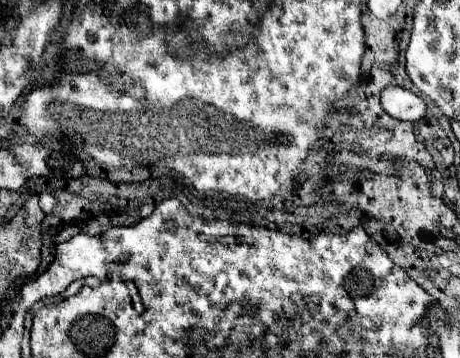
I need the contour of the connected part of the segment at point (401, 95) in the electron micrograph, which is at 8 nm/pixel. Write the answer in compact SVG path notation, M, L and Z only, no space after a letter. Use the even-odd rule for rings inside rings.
M385 87L381 91L381 107L399 121L419 121L425 117L427 105L419 95L403 87Z

